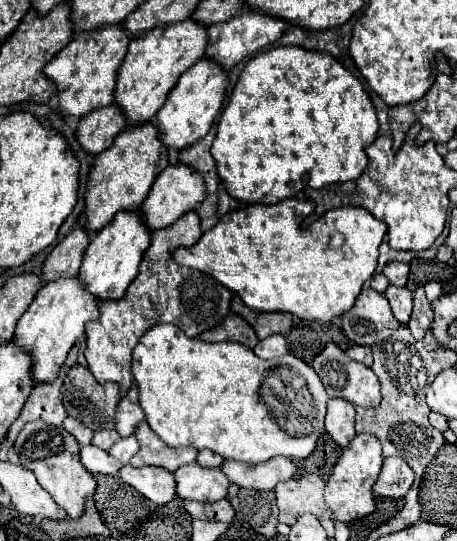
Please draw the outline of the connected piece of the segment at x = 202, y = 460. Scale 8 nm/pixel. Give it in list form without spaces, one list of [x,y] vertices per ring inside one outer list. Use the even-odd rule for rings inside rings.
[[[209,449],[199,451],[199,457],[197,457],[197,463],[201,467],[221,467],[223,461],[225,461],[225,457],[221,457],[221,455],[217,455],[217,453],[209,451]]]

